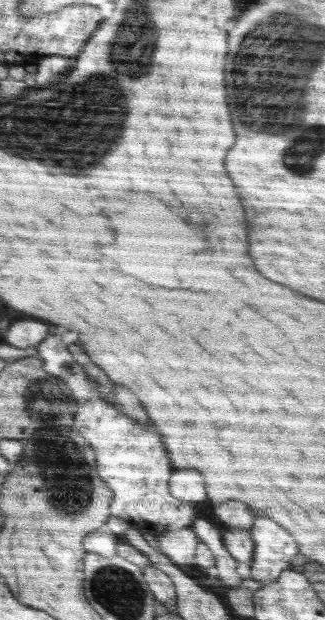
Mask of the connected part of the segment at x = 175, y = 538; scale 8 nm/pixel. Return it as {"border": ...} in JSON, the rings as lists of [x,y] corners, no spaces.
{"border":[[[190,526],[162,530],[156,540],[160,551],[169,556],[174,564],[187,569],[197,567],[195,552],[200,540]]]}

